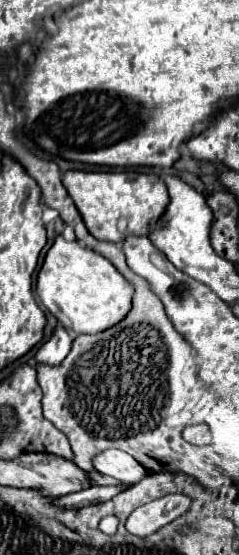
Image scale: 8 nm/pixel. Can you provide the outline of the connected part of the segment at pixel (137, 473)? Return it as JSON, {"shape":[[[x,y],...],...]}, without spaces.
{"shape":[[[105,450],[93,460],[93,464],[97,472],[129,484],[137,484],[149,474],[143,466],[139,466],[139,462],[135,462],[135,458],[131,458],[131,454],[123,450]]]}

